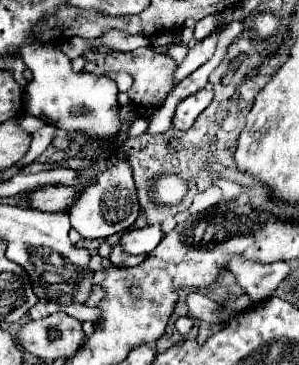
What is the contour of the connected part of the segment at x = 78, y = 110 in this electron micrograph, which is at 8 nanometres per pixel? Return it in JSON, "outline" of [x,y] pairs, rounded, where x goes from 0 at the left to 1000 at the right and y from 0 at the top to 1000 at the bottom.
{"outline":[[[104,115],[70,142],[84,181],[110,197],[104,225],[84,236],[77,279],[84,307],[137,323],[144,334],[184,334],[211,356],[271,356],[318,384],[371,384],[398,356],[398,285],[391,230],[365,208],[324,208],[298,197],[244,197],[231,159],[184,115]]]}

